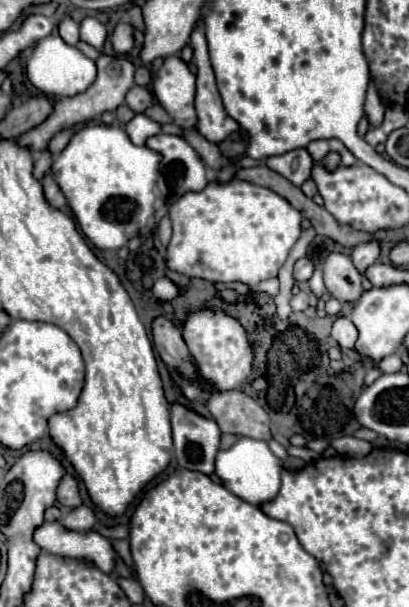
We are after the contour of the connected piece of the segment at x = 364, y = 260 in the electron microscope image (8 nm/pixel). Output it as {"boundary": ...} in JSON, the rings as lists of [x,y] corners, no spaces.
{"boundary":[[[377,240],[357,244],[357,246],[353,248],[353,254],[351,254],[355,268],[357,268],[359,272],[365,272],[367,266],[371,266],[373,262],[377,262],[377,258],[379,258],[379,248],[381,248],[381,246],[379,246]]]}

